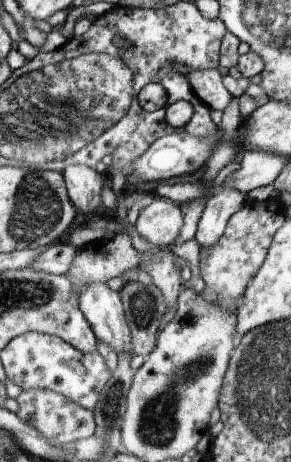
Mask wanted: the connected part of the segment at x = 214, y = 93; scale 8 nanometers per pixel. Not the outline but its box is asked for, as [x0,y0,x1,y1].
[189,68,232,112]

